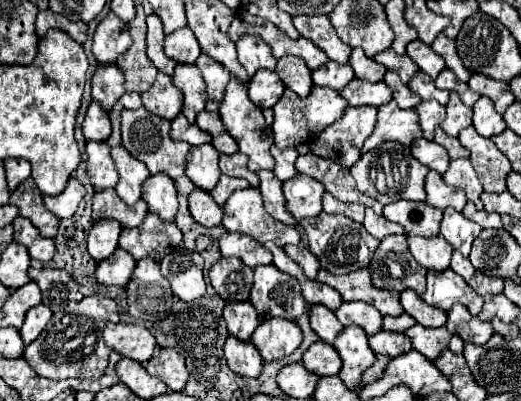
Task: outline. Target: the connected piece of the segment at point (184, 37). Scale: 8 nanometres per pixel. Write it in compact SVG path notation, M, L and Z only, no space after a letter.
M189 26L165 36L165 54L179 64L195 64L201 48Z

